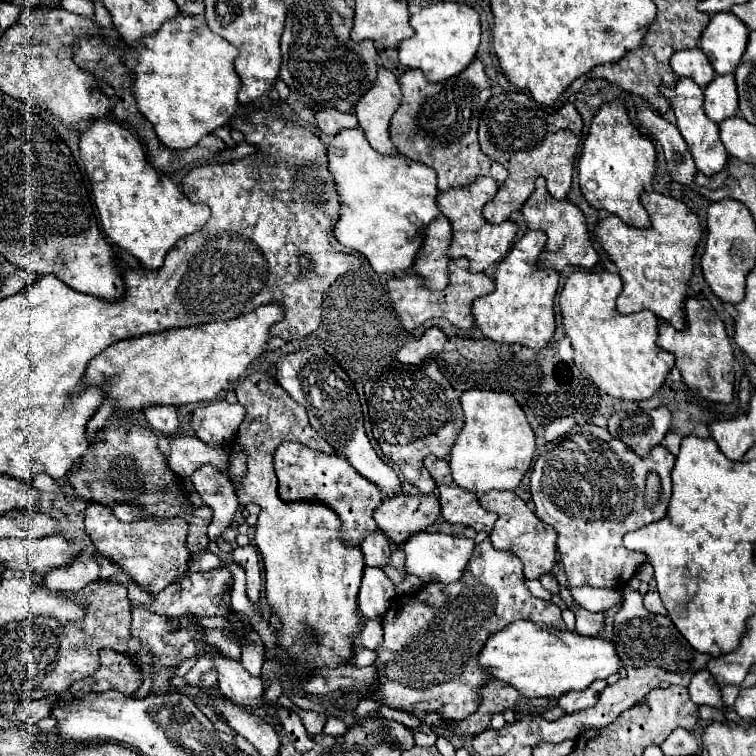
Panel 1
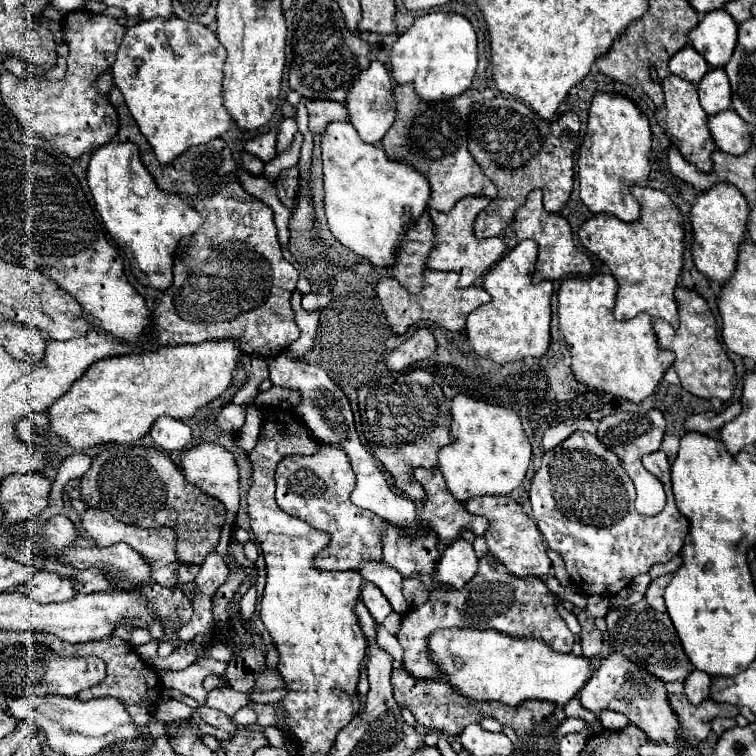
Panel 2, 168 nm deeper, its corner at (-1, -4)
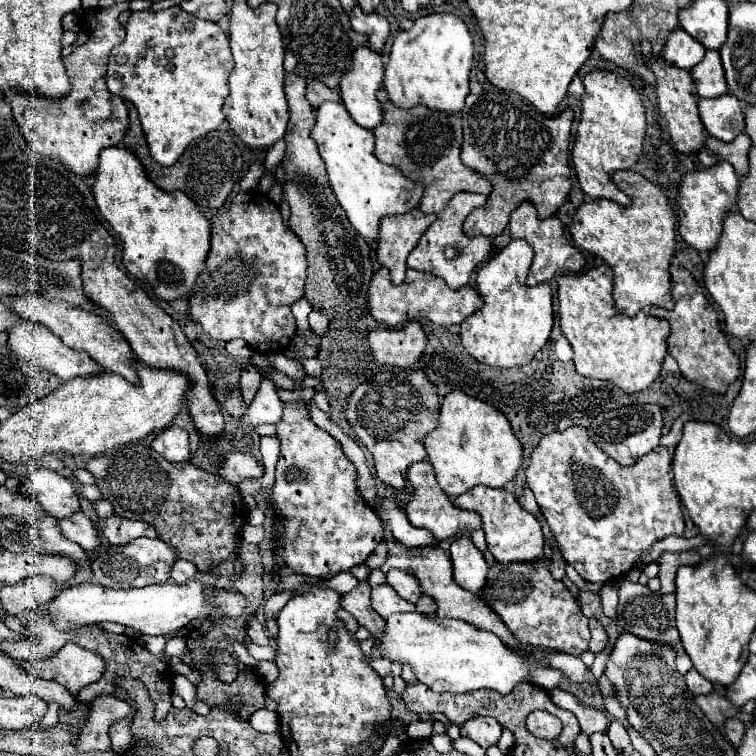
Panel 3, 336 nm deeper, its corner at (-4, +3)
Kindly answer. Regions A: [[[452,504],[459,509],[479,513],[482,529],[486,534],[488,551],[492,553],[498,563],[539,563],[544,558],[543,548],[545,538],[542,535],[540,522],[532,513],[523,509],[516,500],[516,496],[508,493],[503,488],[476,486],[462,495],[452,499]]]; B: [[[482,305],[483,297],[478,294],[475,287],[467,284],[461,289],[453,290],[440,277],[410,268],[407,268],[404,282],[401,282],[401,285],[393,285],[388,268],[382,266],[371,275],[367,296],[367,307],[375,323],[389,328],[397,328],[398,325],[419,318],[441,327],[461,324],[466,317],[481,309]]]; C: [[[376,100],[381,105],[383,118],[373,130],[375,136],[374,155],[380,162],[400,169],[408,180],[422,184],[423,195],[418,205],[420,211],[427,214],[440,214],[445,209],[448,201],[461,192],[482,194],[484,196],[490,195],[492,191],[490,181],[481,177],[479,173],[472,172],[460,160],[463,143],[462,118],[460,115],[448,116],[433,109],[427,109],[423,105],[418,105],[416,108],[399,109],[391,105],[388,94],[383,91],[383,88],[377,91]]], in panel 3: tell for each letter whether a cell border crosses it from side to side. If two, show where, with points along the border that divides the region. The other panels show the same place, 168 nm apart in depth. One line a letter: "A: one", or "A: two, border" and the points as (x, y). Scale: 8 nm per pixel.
A: one
B: one
C: one

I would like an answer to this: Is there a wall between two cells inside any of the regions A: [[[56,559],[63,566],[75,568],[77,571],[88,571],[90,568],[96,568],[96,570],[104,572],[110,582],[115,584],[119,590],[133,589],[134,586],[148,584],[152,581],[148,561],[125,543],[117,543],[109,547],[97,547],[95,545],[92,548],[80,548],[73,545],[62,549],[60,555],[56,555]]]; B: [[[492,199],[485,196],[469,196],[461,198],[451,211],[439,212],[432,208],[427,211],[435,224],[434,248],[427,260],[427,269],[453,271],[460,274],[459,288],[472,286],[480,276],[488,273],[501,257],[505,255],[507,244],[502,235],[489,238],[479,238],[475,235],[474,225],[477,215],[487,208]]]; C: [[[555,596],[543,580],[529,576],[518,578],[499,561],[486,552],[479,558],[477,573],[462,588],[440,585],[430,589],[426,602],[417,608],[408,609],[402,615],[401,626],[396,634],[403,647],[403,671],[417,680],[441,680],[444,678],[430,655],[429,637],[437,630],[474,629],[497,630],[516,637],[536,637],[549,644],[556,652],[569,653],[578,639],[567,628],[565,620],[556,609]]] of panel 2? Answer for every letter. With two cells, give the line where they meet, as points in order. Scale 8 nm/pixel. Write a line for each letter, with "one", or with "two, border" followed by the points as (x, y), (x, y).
A: one
B: one
C: one

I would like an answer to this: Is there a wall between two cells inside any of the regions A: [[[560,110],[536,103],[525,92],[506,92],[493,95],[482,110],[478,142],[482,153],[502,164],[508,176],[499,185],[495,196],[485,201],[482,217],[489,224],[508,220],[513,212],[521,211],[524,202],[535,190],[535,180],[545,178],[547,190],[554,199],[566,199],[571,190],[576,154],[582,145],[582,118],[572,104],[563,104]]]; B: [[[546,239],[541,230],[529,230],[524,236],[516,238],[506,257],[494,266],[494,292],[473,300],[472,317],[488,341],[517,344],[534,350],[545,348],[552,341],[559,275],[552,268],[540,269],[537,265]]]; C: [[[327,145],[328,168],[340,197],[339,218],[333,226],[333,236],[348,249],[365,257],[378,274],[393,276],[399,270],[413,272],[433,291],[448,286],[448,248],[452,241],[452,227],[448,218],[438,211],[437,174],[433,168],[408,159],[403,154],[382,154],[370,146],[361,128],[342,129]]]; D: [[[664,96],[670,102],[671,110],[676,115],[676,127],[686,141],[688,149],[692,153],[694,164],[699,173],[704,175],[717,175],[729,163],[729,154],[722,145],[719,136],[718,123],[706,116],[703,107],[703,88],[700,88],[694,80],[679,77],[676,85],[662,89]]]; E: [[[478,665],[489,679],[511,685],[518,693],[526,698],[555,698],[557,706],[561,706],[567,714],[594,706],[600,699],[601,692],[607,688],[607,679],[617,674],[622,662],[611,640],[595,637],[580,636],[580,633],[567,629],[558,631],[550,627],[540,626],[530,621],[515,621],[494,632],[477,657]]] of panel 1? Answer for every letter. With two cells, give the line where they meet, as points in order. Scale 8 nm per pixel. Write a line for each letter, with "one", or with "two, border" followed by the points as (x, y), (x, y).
A: one
B: one
C: two, border (440, 214), (423, 230), (423, 240), (415, 254), (410, 271)
D: one
E: two, border (604, 679), (596, 679), (582, 690), (568, 691), (557, 699)

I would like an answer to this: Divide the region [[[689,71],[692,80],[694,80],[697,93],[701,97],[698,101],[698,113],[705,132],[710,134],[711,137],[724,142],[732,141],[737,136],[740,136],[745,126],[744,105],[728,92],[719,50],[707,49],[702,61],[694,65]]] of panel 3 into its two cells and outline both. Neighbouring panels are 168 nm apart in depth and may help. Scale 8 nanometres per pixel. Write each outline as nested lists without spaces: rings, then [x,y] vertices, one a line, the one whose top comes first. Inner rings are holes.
[[[707,49],[702,61],[694,65],[689,71],[701,98],[715,99],[715,97],[728,93],[719,50]]]
[[[729,92],[715,99],[701,98],[698,113],[707,134],[720,141],[734,140],[744,130],[744,105]]]

